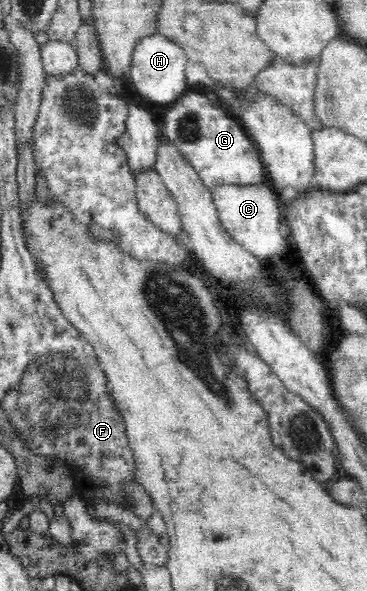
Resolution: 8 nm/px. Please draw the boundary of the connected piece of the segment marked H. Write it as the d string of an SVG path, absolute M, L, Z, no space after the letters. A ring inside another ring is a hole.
M159 33L149 35L140 39L135 46L128 74L129 81L141 97L153 103L170 103L181 97L187 89L187 77L185 76L187 63L188 57L181 46Z

